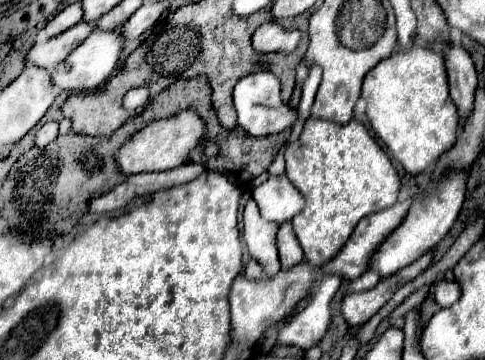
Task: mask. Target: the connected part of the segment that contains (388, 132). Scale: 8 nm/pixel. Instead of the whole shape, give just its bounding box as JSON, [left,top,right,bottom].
[362,46,460,174]

